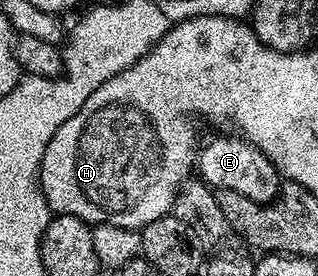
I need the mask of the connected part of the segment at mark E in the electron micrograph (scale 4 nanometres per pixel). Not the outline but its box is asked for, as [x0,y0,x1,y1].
[197,138,283,205]

